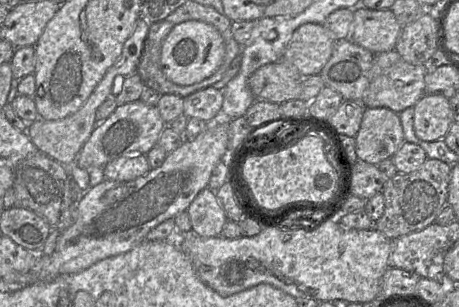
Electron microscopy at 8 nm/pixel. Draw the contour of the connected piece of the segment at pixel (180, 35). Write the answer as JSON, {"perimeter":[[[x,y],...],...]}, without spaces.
{"perimeter":[[[188,20],[175,25],[165,38],[160,63],[168,80],[189,86],[199,83],[215,73],[225,55],[225,43],[219,31],[211,24]]]}

